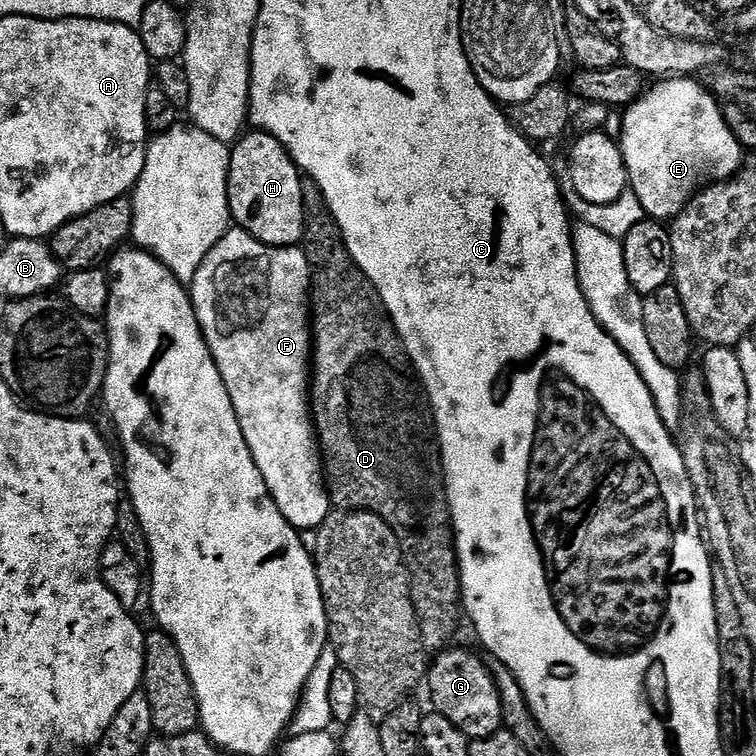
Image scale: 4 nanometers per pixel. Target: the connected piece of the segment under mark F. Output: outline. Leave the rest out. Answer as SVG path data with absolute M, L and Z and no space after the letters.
M233 226L229 228L218 246L204 260L198 270L198 274L192 279L190 285L192 304L196 308L196 317L200 323L200 329L204 332L204 340L208 343L208 349L216 360L218 370L224 379L228 393L232 398L232 405L238 414L242 432L250 446L250 452L264 478L264 484L268 487L272 501L278 506L278 510L289 520L292 527L297 530L304 528L319 529L333 511L332 501L328 498L326 487L326 473L324 462L316 434L316 426L310 403L310 365L314 360L314 317L312 315L312 264L308 260L308 253L303 247L271 248L258 238L254 238L245 228Z

